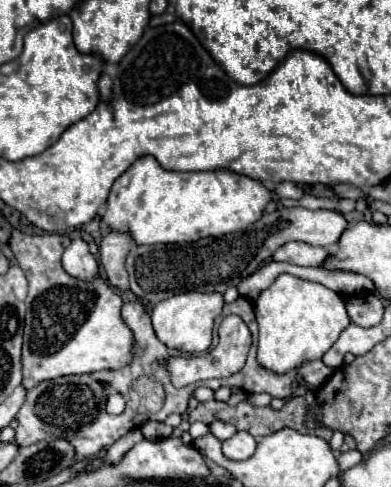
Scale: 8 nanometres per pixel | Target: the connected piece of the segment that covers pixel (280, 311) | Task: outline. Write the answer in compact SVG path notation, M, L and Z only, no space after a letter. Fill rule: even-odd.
M288 273L278 275L278 279L260 293L254 307L260 329L256 359L264 369L278 375L290 373L306 361L322 359L322 355L336 343L338 335L350 325L350 317L338 293Z

